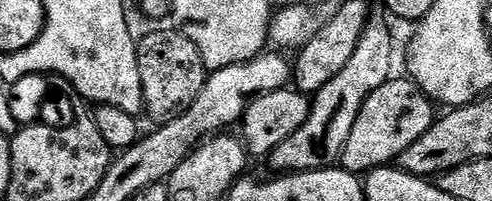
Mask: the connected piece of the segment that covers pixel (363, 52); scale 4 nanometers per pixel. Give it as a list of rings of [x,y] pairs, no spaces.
[[[369,16],[362,39],[358,41],[358,47],[354,47],[354,55],[350,55],[350,63],[346,63],[346,67],[342,67],[342,71],[338,71],[338,75],[334,75],[334,79],[330,79],[330,83],[326,83],[326,87],[322,87],[311,98],[312,106],[310,115],[306,115],[306,123],[302,123],[302,127],[298,131],[294,131],[294,135],[290,135],[290,139],[278,143],[278,147],[274,147],[274,151],[268,154],[266,161],[267,164],[272,164],[271,172],[283,175],[333,168],[344,156],[346,139],[350,139],[350,131],[354,131],[354,119],[358,119],[368,96],[374,91],[378,91],[378,87],[382,87],[387,81],[393,80],[392,60],[395,57],[396,41],[392,38],[391,27],[380,17]]]

